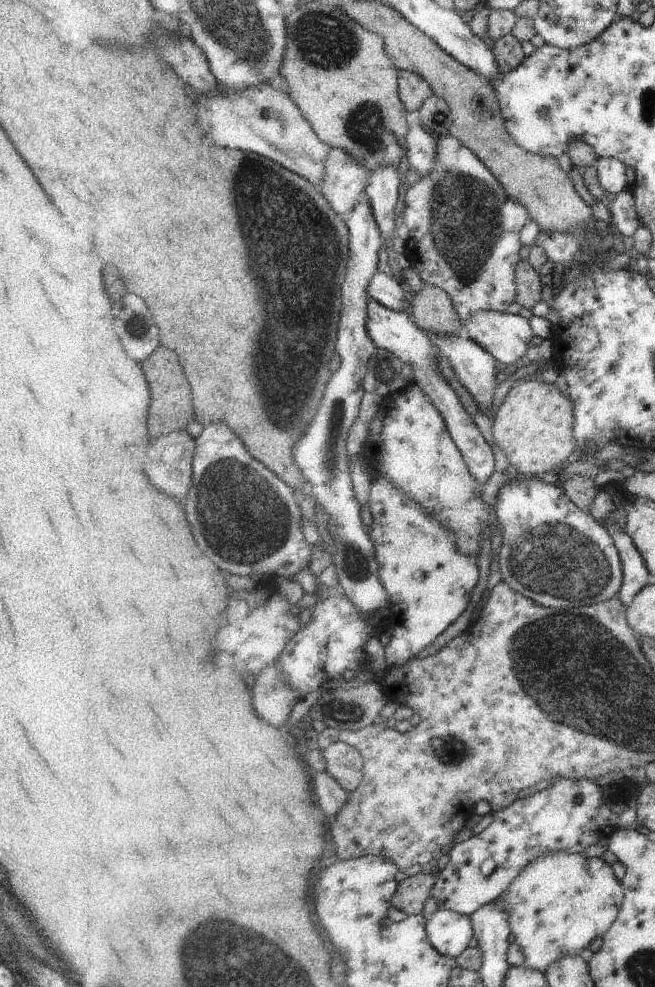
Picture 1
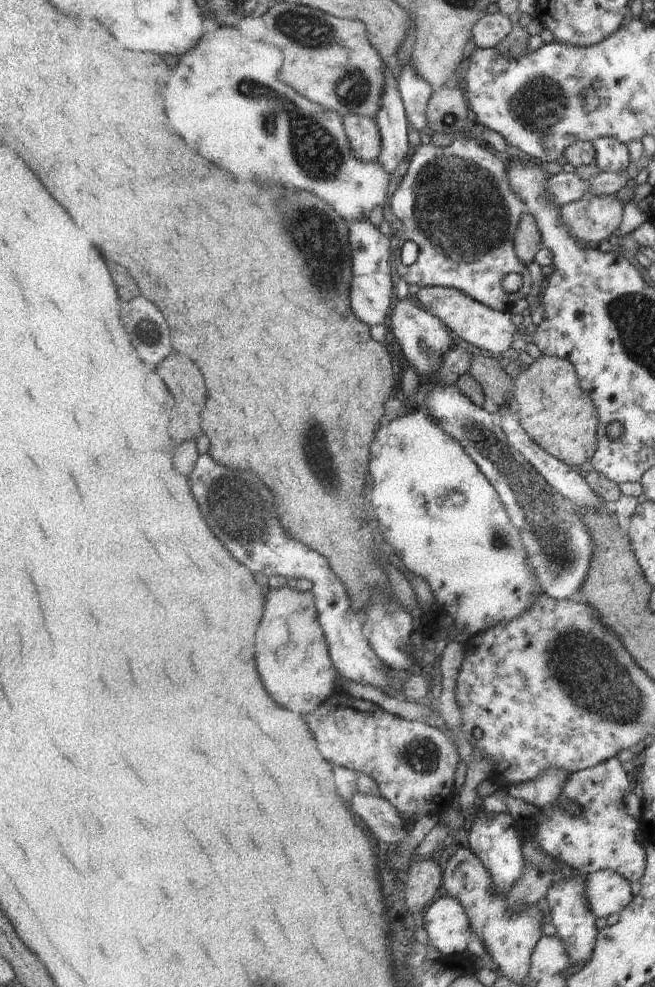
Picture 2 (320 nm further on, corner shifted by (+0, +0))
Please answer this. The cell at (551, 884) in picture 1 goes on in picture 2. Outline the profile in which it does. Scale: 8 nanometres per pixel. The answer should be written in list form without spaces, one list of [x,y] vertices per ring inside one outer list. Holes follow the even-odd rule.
[[[611,869],[587,875],[586,897],[597,919],[621,914],[634,899],[631,881]]]

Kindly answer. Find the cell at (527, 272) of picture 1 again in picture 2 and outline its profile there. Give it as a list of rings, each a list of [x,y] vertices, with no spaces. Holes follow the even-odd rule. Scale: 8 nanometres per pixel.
[[[527,212],[523,219],[520,220],[518,231],[514,236],[514,247],[517,256],[527,266],[535,265],[534,258],[537,253],[544,247],[544,240],[535,217]]]

